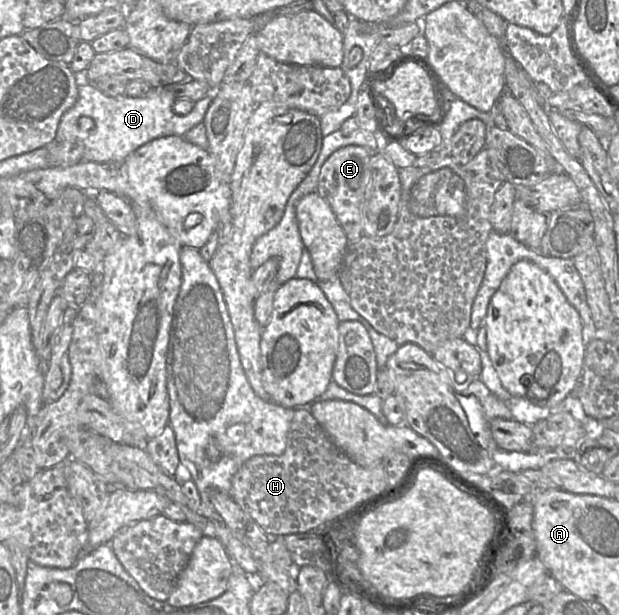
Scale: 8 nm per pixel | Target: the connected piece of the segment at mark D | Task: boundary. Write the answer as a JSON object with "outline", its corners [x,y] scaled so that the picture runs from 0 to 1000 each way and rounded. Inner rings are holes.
{"outline":[[[142,133],[126,141],[124,163],[99,190],[87,228],[110,229],[134,241],[134,263],[195,267],[231,234],[267,221],[297,221],[302,213],[326,200],[344,158],[342,146],[318,163],[304,185],[288,187],[279,180],[279,169],[286,159],[267,140],[246,143],[228,158],[204,153],[179,158]]]}

